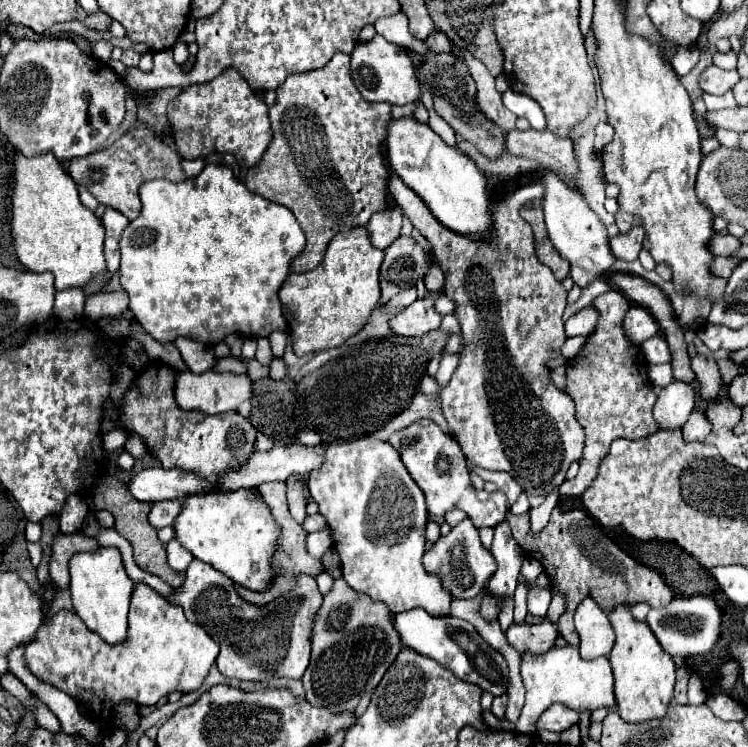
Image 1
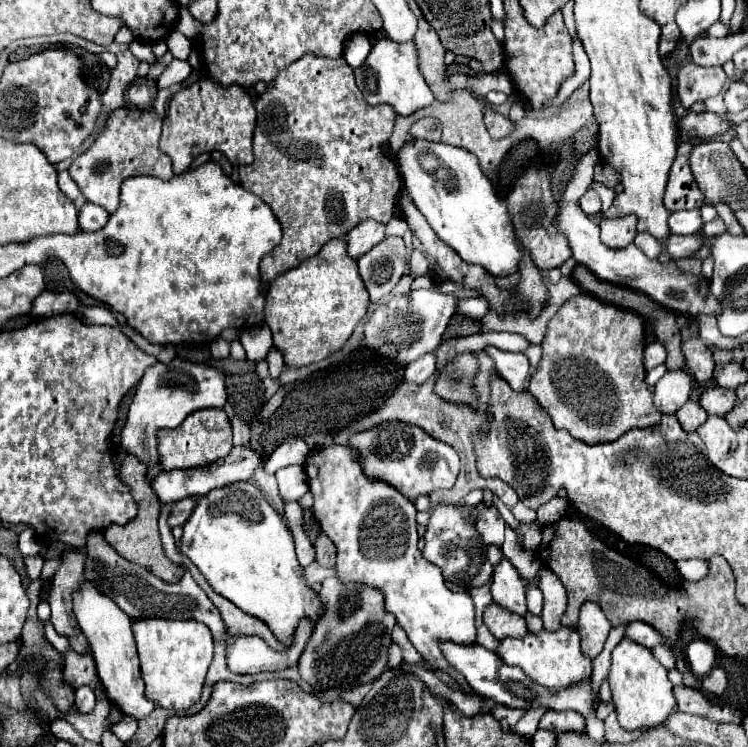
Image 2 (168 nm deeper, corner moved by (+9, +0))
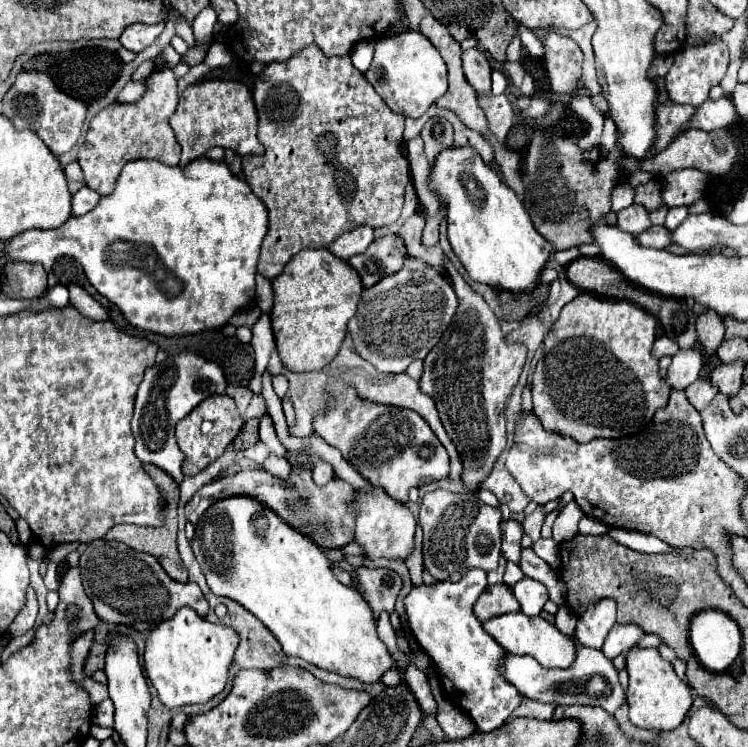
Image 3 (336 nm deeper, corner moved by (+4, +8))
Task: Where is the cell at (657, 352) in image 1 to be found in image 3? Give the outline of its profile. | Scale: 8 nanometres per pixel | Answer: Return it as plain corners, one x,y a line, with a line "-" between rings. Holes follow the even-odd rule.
659,337
659,339
653,343
651,355
657,357
657,359
661,359
663,355
675,355
677,351
679,351
679,347
677,347
677,343
675,343
673,339
669,339
669,337

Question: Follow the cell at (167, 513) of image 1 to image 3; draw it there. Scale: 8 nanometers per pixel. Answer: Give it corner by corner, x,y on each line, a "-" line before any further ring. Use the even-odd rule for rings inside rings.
293,467
291,481
285,485
281,479
273,477
267,471
239,471
235,475
215,479
207,485
203,485
191,501
185,505
185,517
191,523
197,523
197,519
203,515
203,511
217,499
223,499
225,495
251,495
271,507
281,519
285,519
289,525
297,527
303,535
313,539
321,547
339,549
345,543
353,541
353,513
347,509
347,503
353,499
353,487
337,477
333,477
327,485
317,487
311,479
311,471
303,467

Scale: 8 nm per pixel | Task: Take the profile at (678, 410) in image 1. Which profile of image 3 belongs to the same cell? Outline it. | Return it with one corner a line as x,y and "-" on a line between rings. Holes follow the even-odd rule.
687,349
675,353
673,363
667,369
667,379
665,379
667,385
671,389
685,389
699,377
701,365
703,365
703,357
699,349

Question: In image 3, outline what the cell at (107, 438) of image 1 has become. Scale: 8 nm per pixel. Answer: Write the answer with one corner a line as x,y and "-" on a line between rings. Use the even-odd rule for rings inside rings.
183,351
173,357
173,365
167,367
165,363
153,365
145,371
145,377
137,391
137,405
133,425
135,437
135,455
143,463
153,463
167,471
177,483
183,483
183,453
175,443
175,425
179,419
187,417
203,399
211,395
225,393
225,375
223,369
215,361
207,361
197,353
-
167,399
169,399
169,417
167,417
-
169,421
169,423
167,423

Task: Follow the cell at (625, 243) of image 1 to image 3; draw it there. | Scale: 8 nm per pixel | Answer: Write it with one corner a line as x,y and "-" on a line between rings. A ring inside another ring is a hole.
631,205
631,207
617,213
617,227
621,231
631,233
631,235
639,235
649,225
651,225
649,213
645,211
643,205

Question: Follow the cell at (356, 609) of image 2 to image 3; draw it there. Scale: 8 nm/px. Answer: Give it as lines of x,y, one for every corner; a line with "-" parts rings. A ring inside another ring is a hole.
363,565
355,569
355,575
357,579
351,579
351,587
369,603
375,621
381,611
393,613
395,599
403,587
401,577
391,569
367,569

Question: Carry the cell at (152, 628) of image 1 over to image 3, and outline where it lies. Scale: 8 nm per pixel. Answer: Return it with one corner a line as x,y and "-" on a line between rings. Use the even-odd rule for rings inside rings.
183,607
171,619
153,627
145,641
145,671
161,703
177,709
189,703
207,703
223,691
227,683
227,669
231,665
239,637
231,627
209,623
197,611

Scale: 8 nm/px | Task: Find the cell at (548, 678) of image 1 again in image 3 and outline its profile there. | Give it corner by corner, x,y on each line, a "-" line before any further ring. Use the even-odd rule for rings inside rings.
507,613
483,623
485,631
509,653
521,653
535,657
543,667
567,669
575,661
577,641
573,635
563,635
553,623
543,617
527,617
523,613

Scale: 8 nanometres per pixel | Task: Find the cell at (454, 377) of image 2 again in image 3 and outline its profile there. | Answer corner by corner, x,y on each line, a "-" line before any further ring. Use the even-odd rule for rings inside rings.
453,283
453,287
459,297
459,307
457,307
457,313
455,313
451,325
439,339
439,343
425,357
421,391
435,399
443,427
463,457
463,481
467,487
473,489
477,483
481,483
485,479
485,475
487,475
487,471
491,471
497,455
505,449
505,419
501,413
503,413
507,395
511,393
513,385
517,383
517,379
521,375
521,367
525,363
527,351
523,345
507,343
503,339
499,321
481,295
477,295
467,283

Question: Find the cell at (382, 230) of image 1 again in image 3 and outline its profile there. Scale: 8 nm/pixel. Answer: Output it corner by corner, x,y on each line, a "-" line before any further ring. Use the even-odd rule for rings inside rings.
359,225
347,233
343,233
339,239
335,239
329,249
341,259
349,259
357,253
365,253
371,241
375,239
375,229
369,225

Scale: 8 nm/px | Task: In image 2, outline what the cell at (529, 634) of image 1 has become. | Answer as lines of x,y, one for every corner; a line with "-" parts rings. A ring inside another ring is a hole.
490,603
484,611
484,623
490,629
490,633
496,639
504,639
504,637
524,637
528,633
526,621
524,617
506,611
504,607
498,607
496,603

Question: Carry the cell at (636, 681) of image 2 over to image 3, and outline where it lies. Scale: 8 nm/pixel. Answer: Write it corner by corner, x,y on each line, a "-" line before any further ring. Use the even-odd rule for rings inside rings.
633,645
627,655
625,669
629,673
629,687
627,687
627,703
629,703
629,719
633,725
643,729
655,729
655,731
669,731
675,729
687,715
691,703
693,703
693,691
677,677
673,665
665,661
659,651
643,649
639,645

